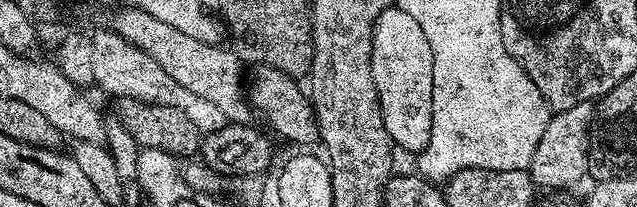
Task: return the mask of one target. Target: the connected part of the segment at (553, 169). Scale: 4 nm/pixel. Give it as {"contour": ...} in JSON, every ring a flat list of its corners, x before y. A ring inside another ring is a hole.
{"contour":[[593,103,577,104,572,106,572,110,551,115,544,130,544,138,540,138,540,146,536,146,536,154,532,154,532,162,528,169,539,189,570,190,573,184,587,179,586,167,590,161,590,125,595,115,596,108]]}

